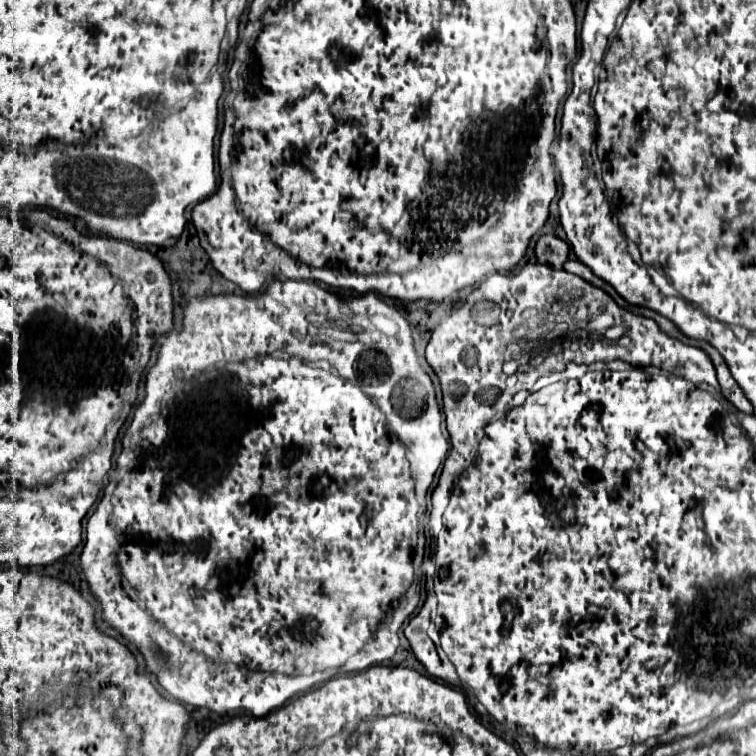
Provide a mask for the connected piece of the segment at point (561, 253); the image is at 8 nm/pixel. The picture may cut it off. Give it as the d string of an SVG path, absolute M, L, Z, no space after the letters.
M542 235L538 241L536 241L536 257L540 263L546 263L546 265L552 265L554 269L562 269L562 263L566 261L568 257L568 245L558 239L556 235Z

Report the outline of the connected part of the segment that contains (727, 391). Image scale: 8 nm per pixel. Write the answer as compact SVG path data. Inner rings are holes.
M686 337L686 339L682 339L682 343L706 351L708 357L712 359L716 371L718 371L718 381L720 381L720 387L722 387L722 395L724 395L732 405L736 405L736 409L740 409L740 411L744 411L744 413L752 413L752 403L744 397L744 391L736 385L736 381L734 381L734 377L730 375L730 369L728 369L728 365L726 365L726 361L722 359L722 355L720 355L710 343L706 343L706 341L696 341L696 339Z

